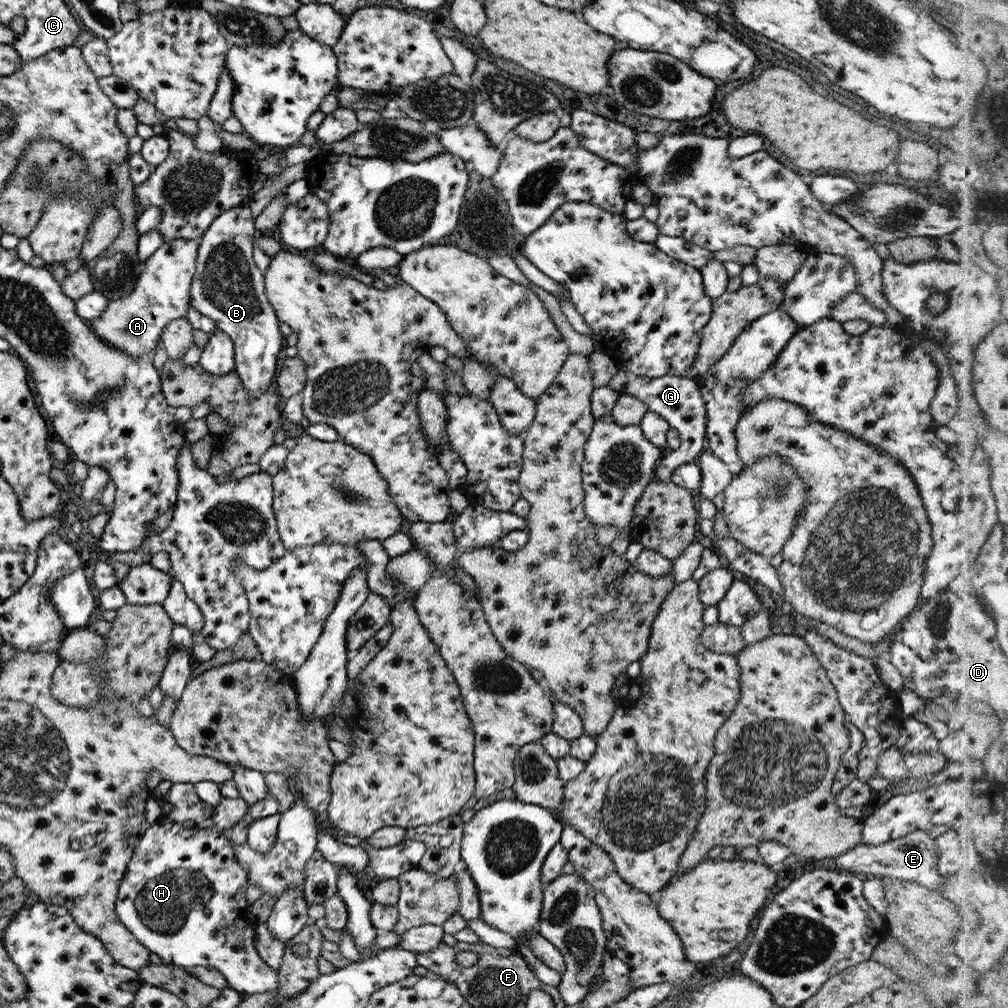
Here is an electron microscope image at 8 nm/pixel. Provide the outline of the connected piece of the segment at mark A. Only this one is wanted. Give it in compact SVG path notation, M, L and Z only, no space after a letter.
M199 239L164 241L143 262L133 290L123 298L108 300L105 310L95 320L85 320L88 327L114 350L119 349L131 360L150 355L160 345L161 329L170 320L185 316L189 308L188 290L195 272Z

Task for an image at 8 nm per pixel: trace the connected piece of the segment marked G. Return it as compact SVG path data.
M659 376L659 378L639 378L633 377L625 384L623 391L627 395L635 396L645 404L647 411L658 414L670 429L674 429L679 436L679 446L671 450L660 460L654 468L652 474L656 480L667 482L670 480L671 473L680 464L694 462L705 449L705 408L701 399L696 380L687 380L681 376Z

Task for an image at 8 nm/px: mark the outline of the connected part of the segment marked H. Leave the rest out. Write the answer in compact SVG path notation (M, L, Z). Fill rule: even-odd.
M157 823L148 827L137 841L137 846L126 864L125 876L121 880L117 891L117 898L114 903L114 912L119 922L133 935L139 944L142 944L149 952L157 954L162 962L167 965L174 965L184 968L195 968L196 966L206 966L205 968L215 968L223 978L227 986L238 993L245 995L257 992L269 992L277 988L277 976L268 965L263 963L253 947L255 938L255 927L257 922L250 912L250 904L247 904L245 888L247 888L247 873L237 859L233 857L233 848L228 836L219 833L215 828L185 828L181 823Z

